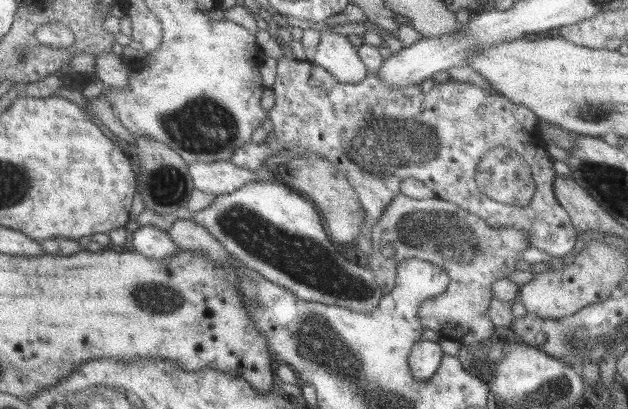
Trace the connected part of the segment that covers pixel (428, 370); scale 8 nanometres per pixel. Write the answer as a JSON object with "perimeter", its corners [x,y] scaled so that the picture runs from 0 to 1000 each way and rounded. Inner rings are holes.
{"perimeter":[[[678,829],[662,831],[648,873],[653,912],[662,927],[678,932],[701,892],[704,866],[697,836]]]}

